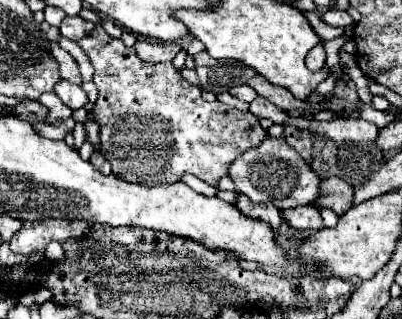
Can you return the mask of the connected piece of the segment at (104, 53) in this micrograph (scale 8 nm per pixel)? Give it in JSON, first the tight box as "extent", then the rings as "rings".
{"extent":[61,17,265,187],"rings":[[[65,17],[61,35],[75,41],[89,57],[95,73],[93,83],[97,85],[99,97],[93,107],[95,121],[101,127],[101,153],[107,159],[117,159],[119,169],[113,169],[117,177],[139,183],[139,185],[169,185],[181,181],[185,173],[199,177],[201,181],[217,187],[217,181],[227,175],[227,167],[233,157],[243,151],[257,147],[265,137],[265,129],[251,111],[233,109],[221,101],[205,101],[197,85],[183,79],[171,61],[165,63],[141,63],[131,47],[125,47],[121,39],[109,37],[99,25],[81,17]]]}

